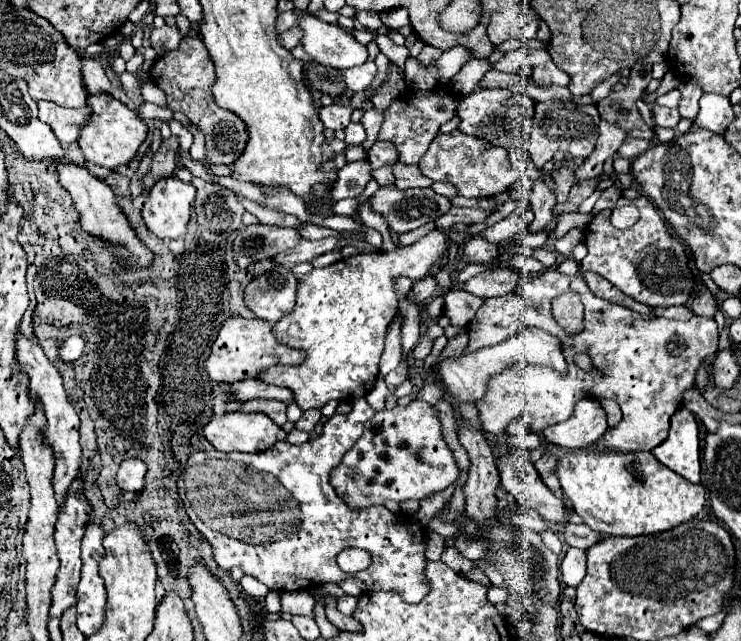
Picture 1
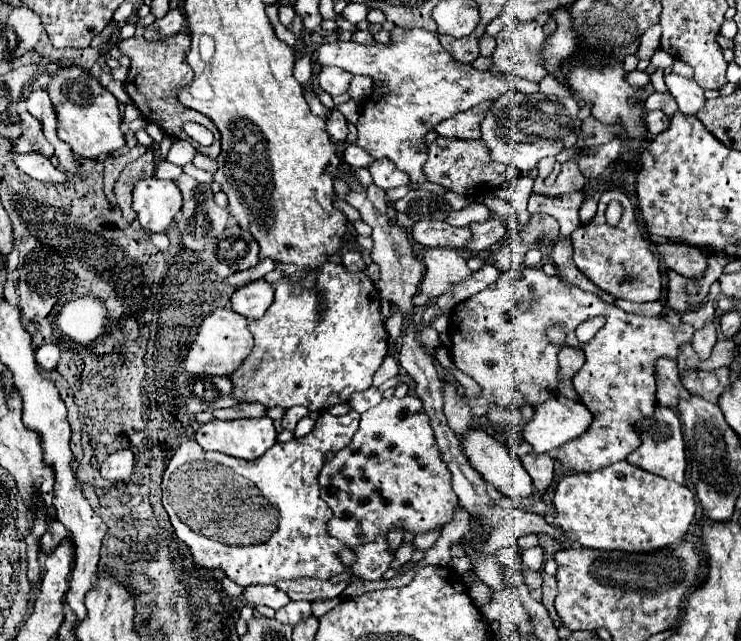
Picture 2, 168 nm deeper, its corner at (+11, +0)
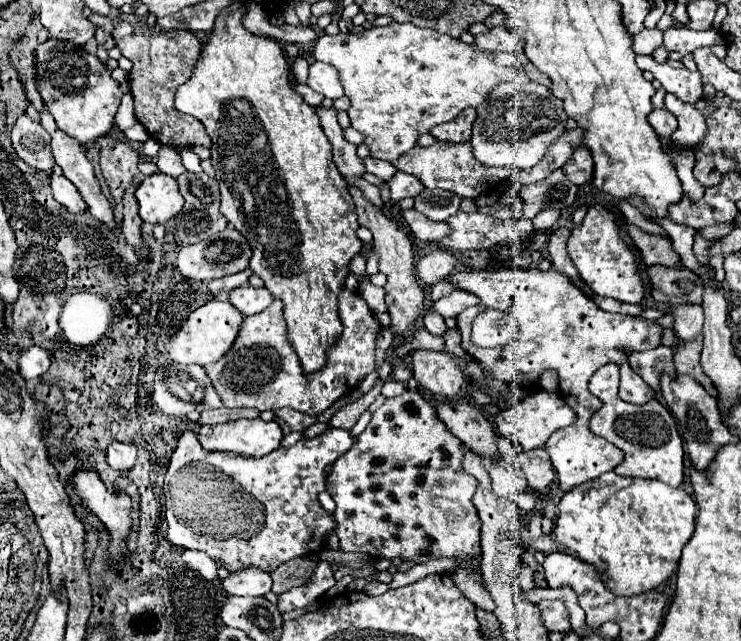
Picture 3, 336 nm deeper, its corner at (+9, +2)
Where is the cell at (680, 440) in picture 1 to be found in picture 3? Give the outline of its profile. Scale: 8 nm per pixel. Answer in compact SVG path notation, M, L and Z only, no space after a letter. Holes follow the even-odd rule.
M616 363L600 367L590 383L588 389L604 403L590 419L590 429L614 443L624 451L624 461L614 469L618 475L624 477L642 477L642 479L660 479L672 487L680 487L684 479L684 465L682 465L682 437L676 427L676 419L672 417L670 409L664 407L660 401L650 401L646 405L630 405L618 397L620 369Z

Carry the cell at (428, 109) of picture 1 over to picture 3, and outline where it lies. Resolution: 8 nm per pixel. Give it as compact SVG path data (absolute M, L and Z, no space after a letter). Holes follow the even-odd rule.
M390 23L386 27L372 27L366 29L362 35L322 35L316 41L314 57L338 69L344 93L350 97L352 105L348 109L352 127L366 137L364 143L368 145L372 157L386 159L390 163L398 161L400 155L416 147L418 137L428 133L432 127L452 121L466 107L478 107L496 85L526 85L531 81L512 53L486 53L446 33L422 29L412 23Z

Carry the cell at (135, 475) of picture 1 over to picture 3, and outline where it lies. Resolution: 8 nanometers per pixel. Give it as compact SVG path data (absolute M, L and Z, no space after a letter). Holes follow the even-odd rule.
M114 441L114 443L108 445L106 461L108 461L108 465L112 469L128 471L136 463L136 447L132 443L118 443L118 441Z

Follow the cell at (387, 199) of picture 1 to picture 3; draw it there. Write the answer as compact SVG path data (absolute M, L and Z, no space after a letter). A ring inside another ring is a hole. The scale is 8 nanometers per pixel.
M424 189L414 197L414 209L432 221L446 221L460 211L460 197L444 189Z

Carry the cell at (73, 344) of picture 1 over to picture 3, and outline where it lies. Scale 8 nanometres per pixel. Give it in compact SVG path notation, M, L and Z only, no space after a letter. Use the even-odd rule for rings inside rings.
M28 347L28 349L24 349L24 351L20 353L20 359L18 359L22 377L24 377L26 381L38 379L42 373L48 371L50 363L52 363L50 351L42 349L42 347Z

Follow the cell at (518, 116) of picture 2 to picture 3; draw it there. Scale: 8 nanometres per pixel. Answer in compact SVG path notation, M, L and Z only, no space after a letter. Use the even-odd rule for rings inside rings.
M502 83L498 85L488 97L486 103L476 107L478 117L474 121L474 129L472 129L472 149L474 155L480 163L486 165L494 165L494 167L502 167L502 165L510 165L516 169L532 169L534 165L540 163L540 159L544 157L544 153L548 151L550 143L554 143L564 131L566 131L566 111L564 111L564 103L562 99L558 99L552 91L548 91L548 87L538 85L538 83L526 83L526 85L516 85L516 83Z

